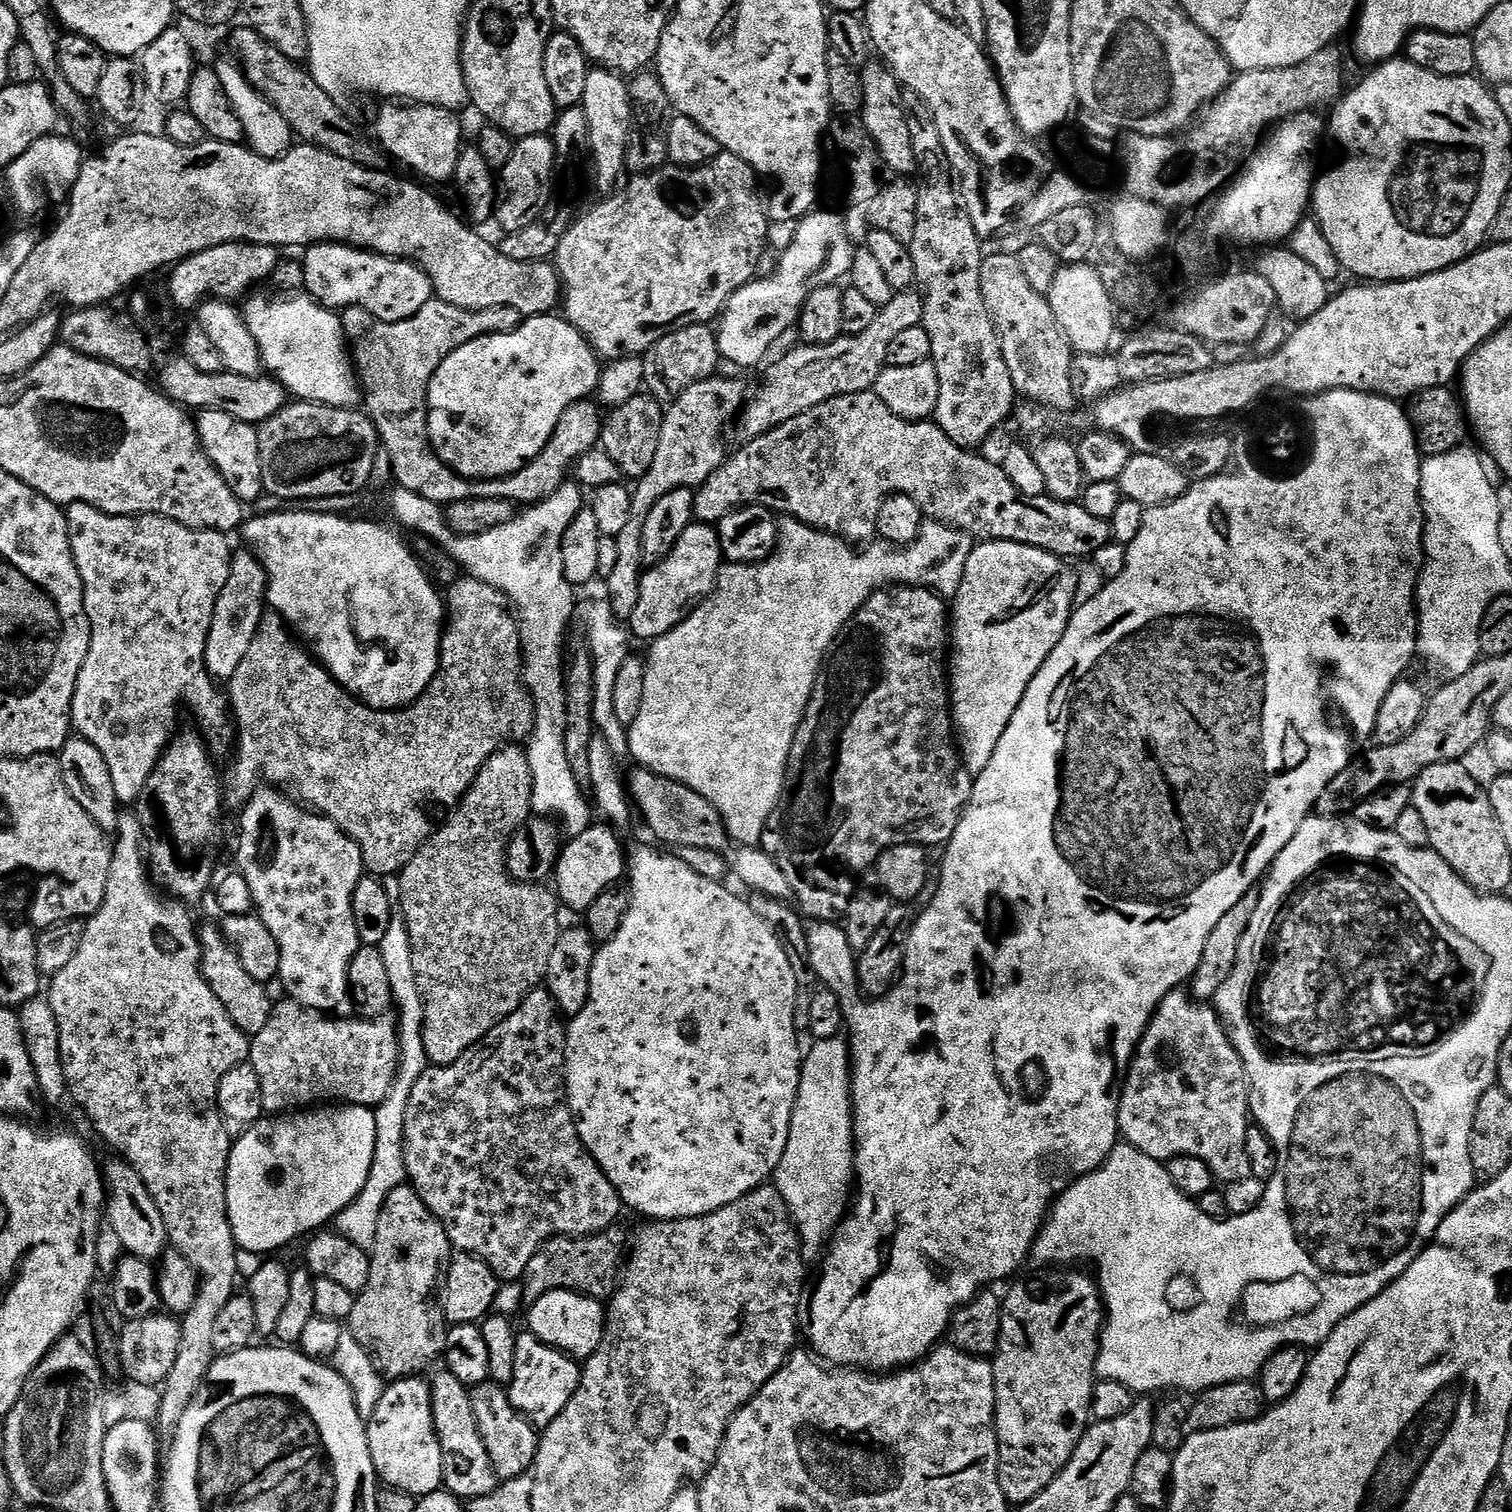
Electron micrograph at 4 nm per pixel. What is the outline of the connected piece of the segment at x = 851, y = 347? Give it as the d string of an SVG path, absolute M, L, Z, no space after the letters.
M916 290L898 292L892 295L884 308L877 311L873 324L862 330L862 334L842 334L829 344L804 344L800 348L790 349L769 370L764 385L753 396L751 393L747 397L738 416L743 439L750 441L758 438L782 426L782 422L790 422L790 418L835 396L869 391L888 364L890 342L894 342L902 330L910 330L910 326L921 326L923 319L923 295Z

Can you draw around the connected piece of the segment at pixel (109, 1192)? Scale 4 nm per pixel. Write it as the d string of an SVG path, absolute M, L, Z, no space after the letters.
M112 1158L109 1164L105 1163L102 1168L102 1175L106 1185L106 1224L112 1227L112 1232L116 1235L118 1243L124 1247L123 1251L129 1256L137 1256L149 1262L159 1261L169 1247L168 1231L166 1230L166 1222L162 1222L162 1214L158 1210L158 1206L154 1202L154 1198L150 1198L150 1190L146 1190L146 1182L142 1182L142 1178L138 1174L138 1170L134 1170L134 1166L130 1166L127 1160L123 1158Z

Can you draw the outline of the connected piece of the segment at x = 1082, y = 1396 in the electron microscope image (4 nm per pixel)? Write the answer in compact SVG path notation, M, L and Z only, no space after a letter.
M1056 1266L1051 1270L1044 1270L1041 1276L1032 1276L1029 1280L1020 1280L1008 1293L1003 1293L1000 1305L1000 1337L996 1354L991 1361L994 1370L994 1394L996 1395L996 1441L1000 1455L1000 1485L1002 1494L1008 1499L1009 1505L1015 1506L1030 1502L1068 1465L1078 1442L1090 1427L1090 1413L1092 1410L1092 1387L1098 1379L1096 1375L1096 1359L1100 1353L1100 1334L1104 1330L1106 1313L1104 1310L1104 1297L1100 1295L1099 1283L1091 1275L1076 1272L1072 1266Z

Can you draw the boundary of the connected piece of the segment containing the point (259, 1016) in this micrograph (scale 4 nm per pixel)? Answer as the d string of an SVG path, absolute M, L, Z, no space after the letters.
M215 923L201 927L198 932L200 939L200 973L206 978L210 990L226 1006L226 1014L244 1032L244 1035L251 1038L266 1027L266 1022L270 1022L274 1007L273 997L268 997L269 989L260 984L254 978L250 978L250 973L238 962L238 954L224 940L219 927Z

